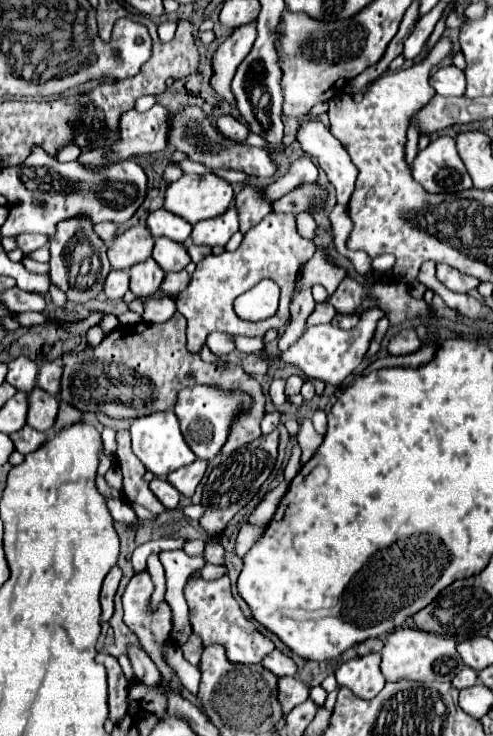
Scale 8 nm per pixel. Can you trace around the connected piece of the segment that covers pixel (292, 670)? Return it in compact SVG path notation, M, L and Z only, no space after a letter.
M274 649L270 655L266 655L264 661L262 661L262 665L264 665L266 669L270 669L270 671L272 671L274 675L278 675L278 677L296 675L296 671L298 671L294 659L288 657L288 655L284 655L284 653L278 651L278 649Z

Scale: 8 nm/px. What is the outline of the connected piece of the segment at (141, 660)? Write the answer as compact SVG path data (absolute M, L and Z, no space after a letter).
M128 645L126 651L128 651L128 659L130 659L130 663L132 663L134 675L136 675L138 679L142 679L146 685L156 687L158 681L160 681L160 673L158 673L154 661L146 655L146 651L140 649L138 645Z

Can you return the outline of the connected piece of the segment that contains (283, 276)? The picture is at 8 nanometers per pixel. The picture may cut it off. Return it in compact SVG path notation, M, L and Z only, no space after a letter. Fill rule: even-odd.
M272 213L266 215L256 227L252 227L244 239L242 245L230 253L224 251L222 255L208 255L204 257L192 275L190 285L176 295L176 309L188 319L188 331L186 331L186 347L190 353L200 353L206 345L206 337L212 331L224 331L224 333L236 333L246 337L264 337L268 329L282 329L290 319L290 303L296 293L296 277L304 263L314 255L316 245L308 239L304 239L296 229L296 219L292 219L292 213ZM262 279L272 279L280 287L280 307L270 319L264 321L242 321L232 309L232 303L238 295L250 291L256 283Z

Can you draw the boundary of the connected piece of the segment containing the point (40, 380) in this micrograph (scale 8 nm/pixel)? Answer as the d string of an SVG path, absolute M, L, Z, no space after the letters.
M46 361L40 365L36 385L44 389L50 395L56 395L60 391L60 375L62 375L62 363L60 361Z

